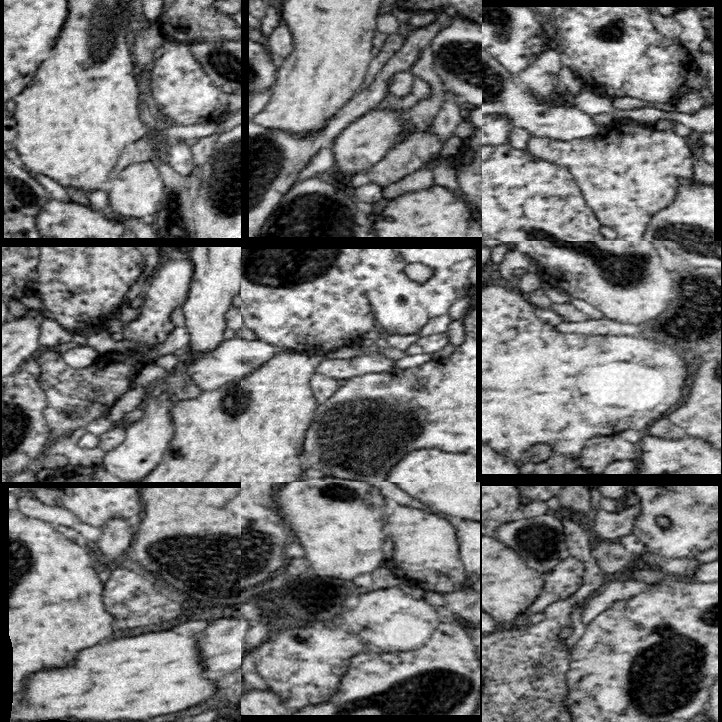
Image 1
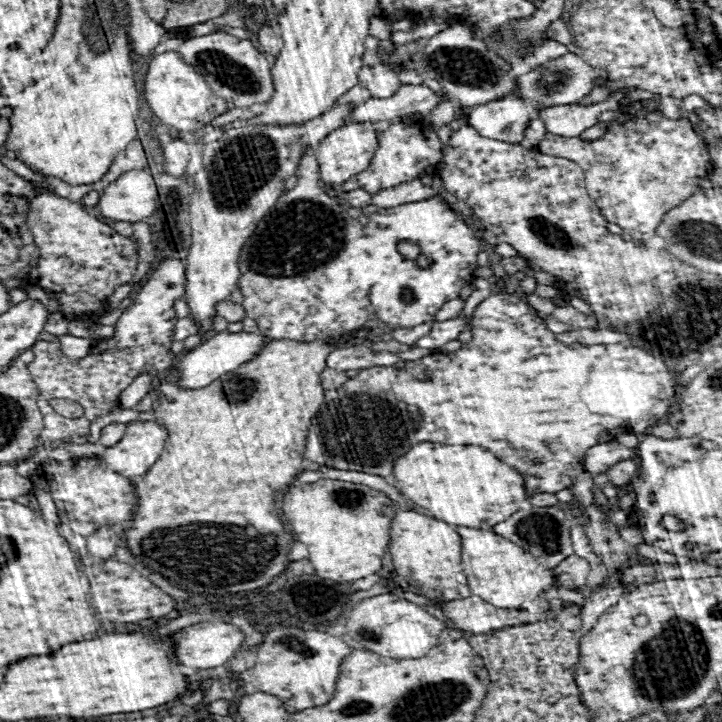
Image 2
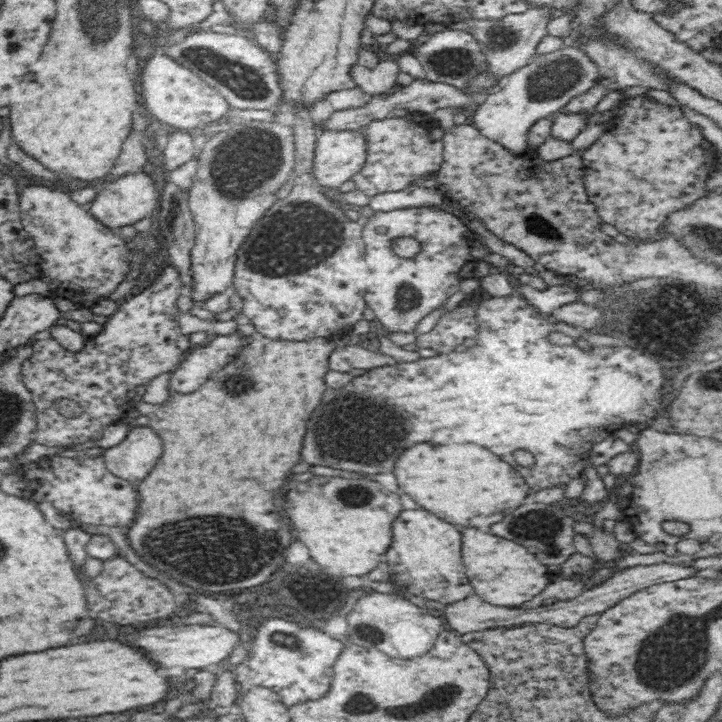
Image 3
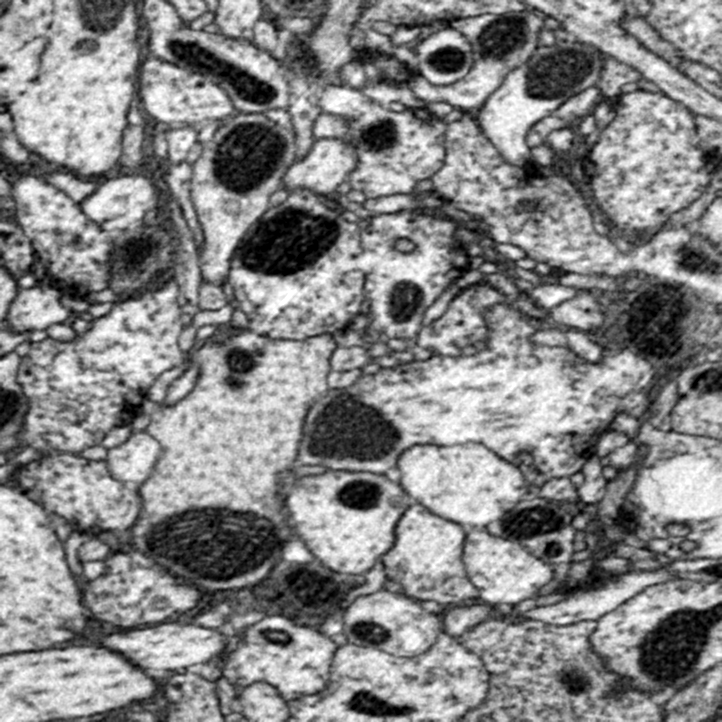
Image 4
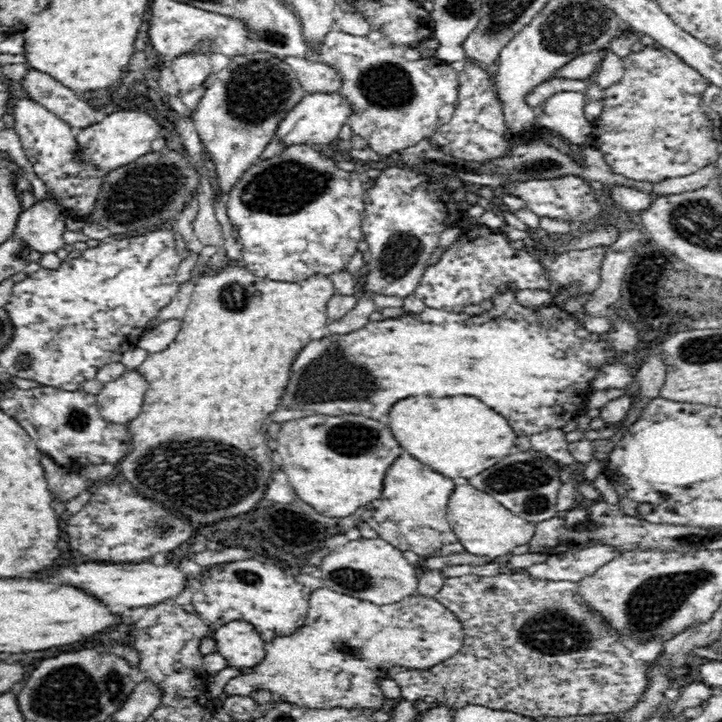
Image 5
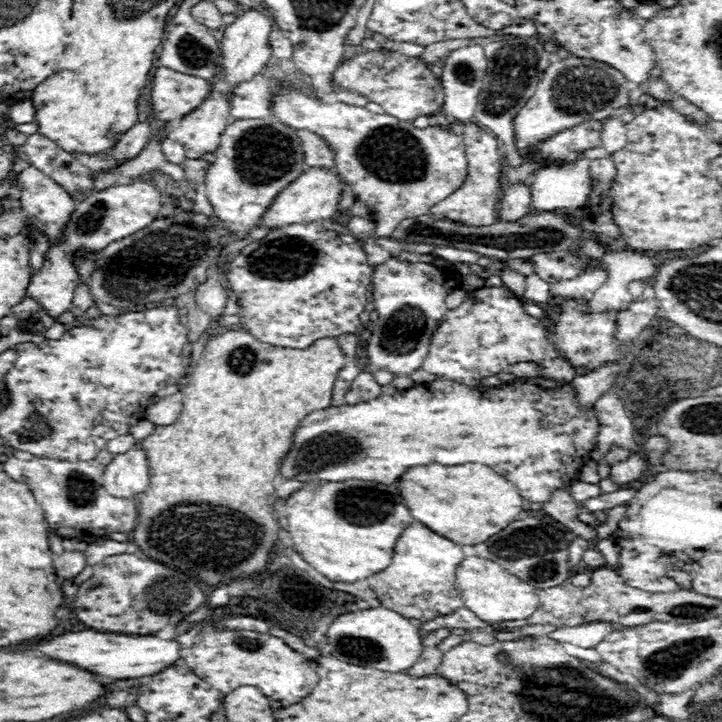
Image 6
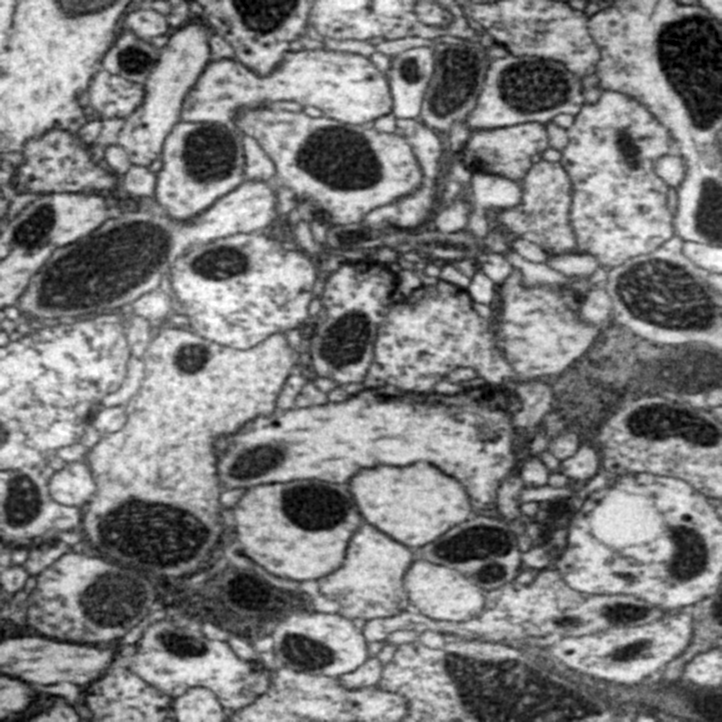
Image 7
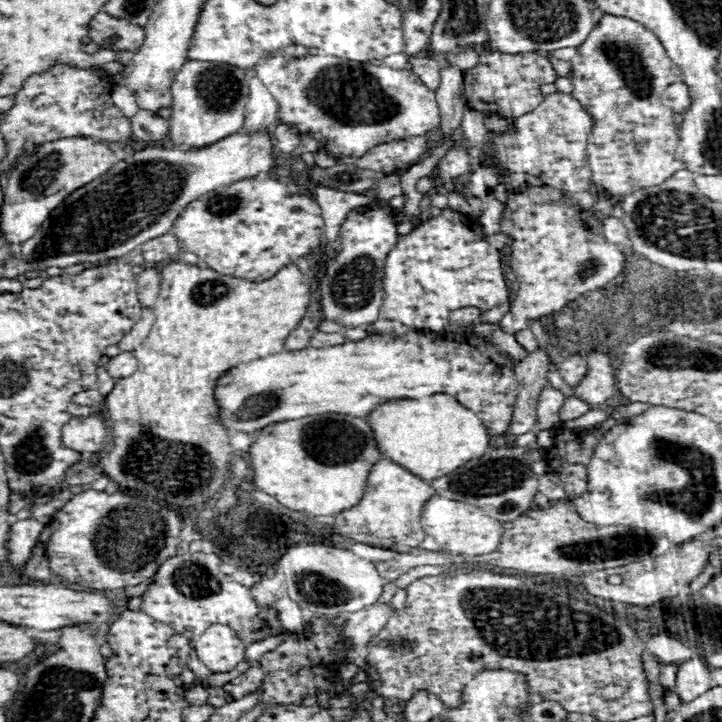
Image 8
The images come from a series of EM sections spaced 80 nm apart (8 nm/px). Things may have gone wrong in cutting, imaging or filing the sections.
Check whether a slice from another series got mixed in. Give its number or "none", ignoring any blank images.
none

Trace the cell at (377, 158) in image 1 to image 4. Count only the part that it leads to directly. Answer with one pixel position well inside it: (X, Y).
(329, 162)

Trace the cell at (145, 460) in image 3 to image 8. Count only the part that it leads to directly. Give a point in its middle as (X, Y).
(87, 435)

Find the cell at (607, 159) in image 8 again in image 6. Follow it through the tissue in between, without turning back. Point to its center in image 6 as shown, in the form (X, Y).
(666, 200)

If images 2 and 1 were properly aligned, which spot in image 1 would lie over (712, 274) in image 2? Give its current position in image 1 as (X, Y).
(711, 266)

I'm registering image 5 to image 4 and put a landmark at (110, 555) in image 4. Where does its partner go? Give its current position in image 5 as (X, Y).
(95, 488)

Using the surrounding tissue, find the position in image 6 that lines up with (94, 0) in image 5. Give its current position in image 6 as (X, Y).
(100, 70)

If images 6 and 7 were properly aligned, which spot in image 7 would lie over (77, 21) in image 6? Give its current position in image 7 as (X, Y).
(21, 27)

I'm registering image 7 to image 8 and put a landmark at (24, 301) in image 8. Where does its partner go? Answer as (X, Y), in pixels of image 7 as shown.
(11, 355)

